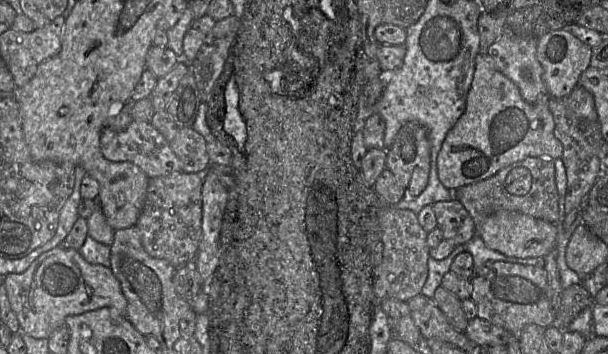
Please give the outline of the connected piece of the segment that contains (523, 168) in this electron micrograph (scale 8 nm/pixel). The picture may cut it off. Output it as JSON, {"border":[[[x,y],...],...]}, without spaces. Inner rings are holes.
{"border":[[[527,157],[504,167],[487,179],[456,189],[455,195],[474,220],[475,235],[481,236],[484,220],[500,210],[520,212],[551,223],[561,222],[553,159]]]}

